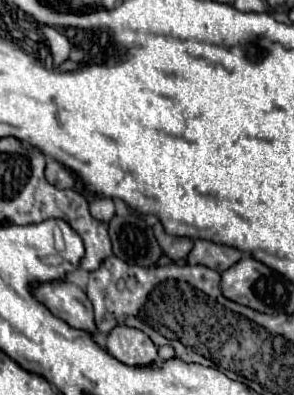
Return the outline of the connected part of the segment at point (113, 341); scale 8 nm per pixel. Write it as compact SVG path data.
M115 326L107 334L107 350L129 366L147 366L159 360L157 346L151 342L151 338L145 332L129 326Z

